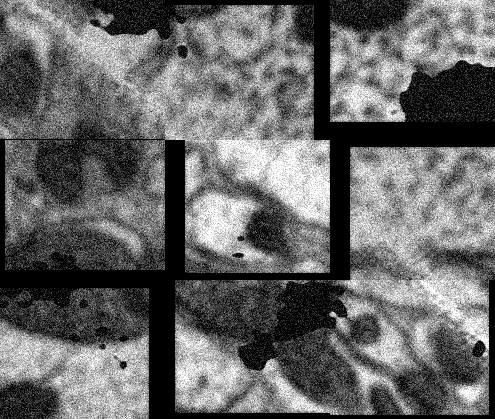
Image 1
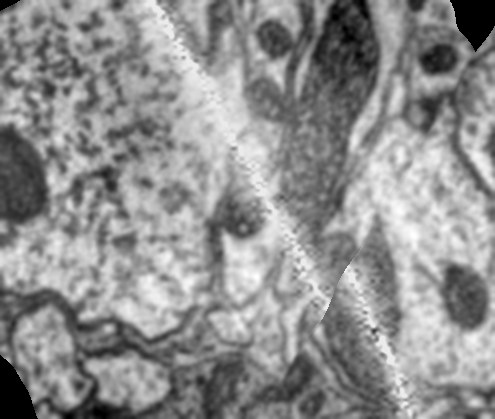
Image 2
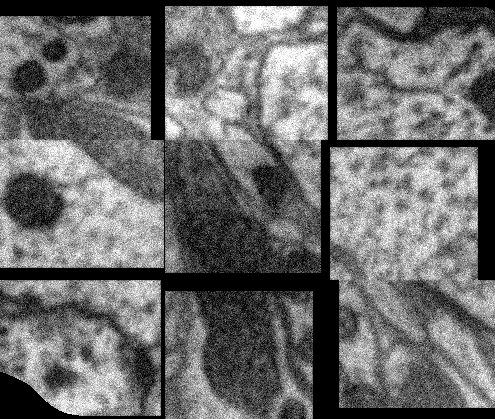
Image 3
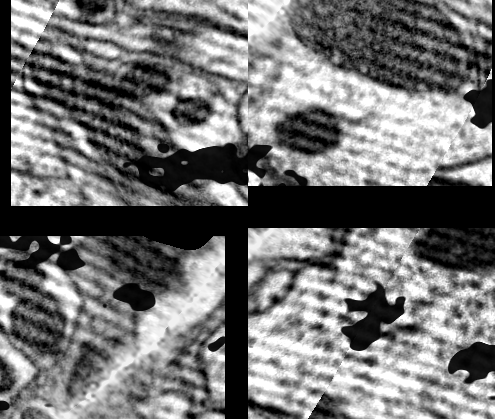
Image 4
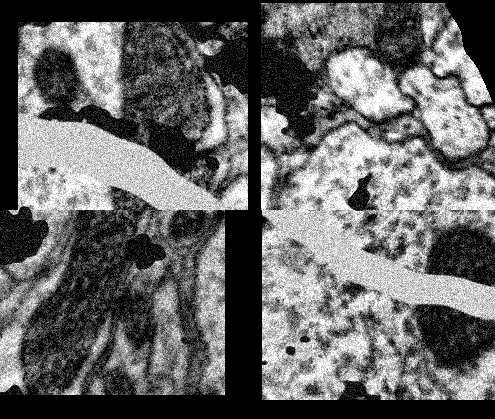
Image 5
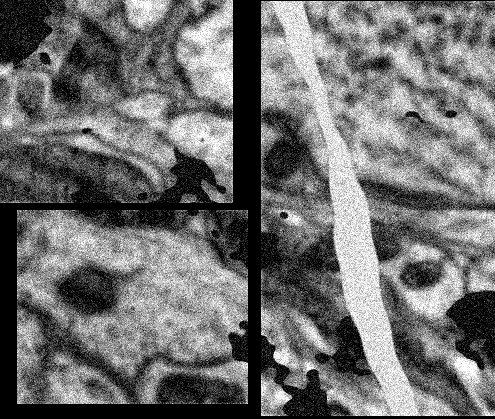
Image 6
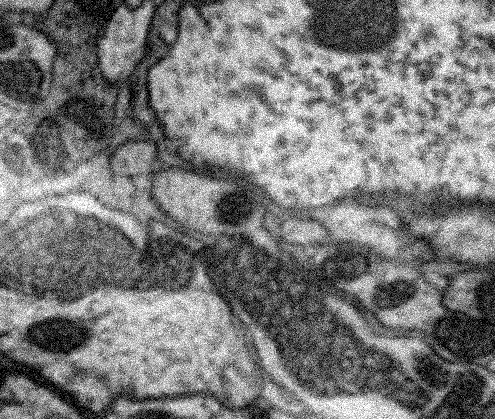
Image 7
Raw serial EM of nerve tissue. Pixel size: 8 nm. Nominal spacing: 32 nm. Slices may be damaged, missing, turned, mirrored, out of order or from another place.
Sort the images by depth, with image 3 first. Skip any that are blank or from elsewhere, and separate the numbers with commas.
3, 1, 5, 2, 7, 6, 4

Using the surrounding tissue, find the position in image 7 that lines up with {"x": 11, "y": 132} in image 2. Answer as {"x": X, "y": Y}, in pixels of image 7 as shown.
{"x": 398, "y": 37}

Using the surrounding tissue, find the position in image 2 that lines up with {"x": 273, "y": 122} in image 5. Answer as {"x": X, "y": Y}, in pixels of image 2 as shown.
{"x": 231, "y": 327}

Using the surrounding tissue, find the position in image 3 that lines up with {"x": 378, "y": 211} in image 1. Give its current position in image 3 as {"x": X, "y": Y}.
{"x": 382, "y": 246}

